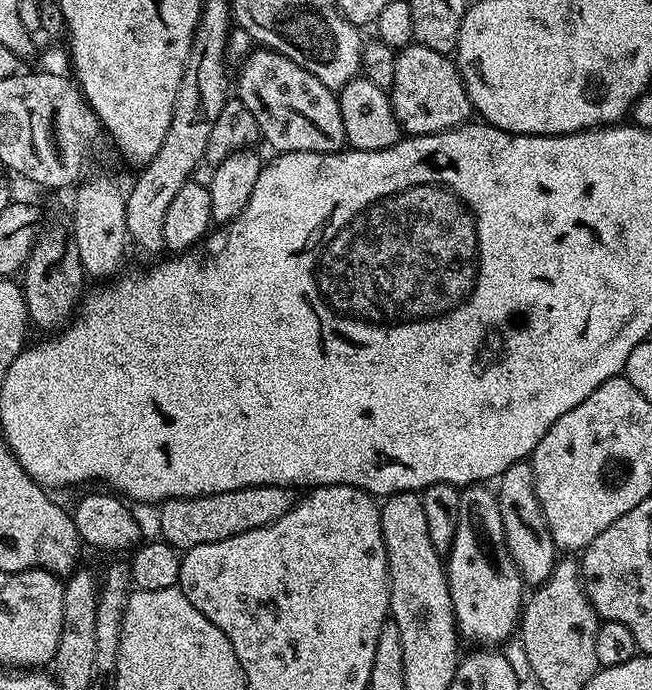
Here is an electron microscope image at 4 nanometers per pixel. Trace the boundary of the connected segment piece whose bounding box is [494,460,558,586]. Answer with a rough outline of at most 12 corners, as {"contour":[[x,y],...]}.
{"contour":[[531,463],[495,481],[508,549],[528,586],[545,584],[558,549]]}

